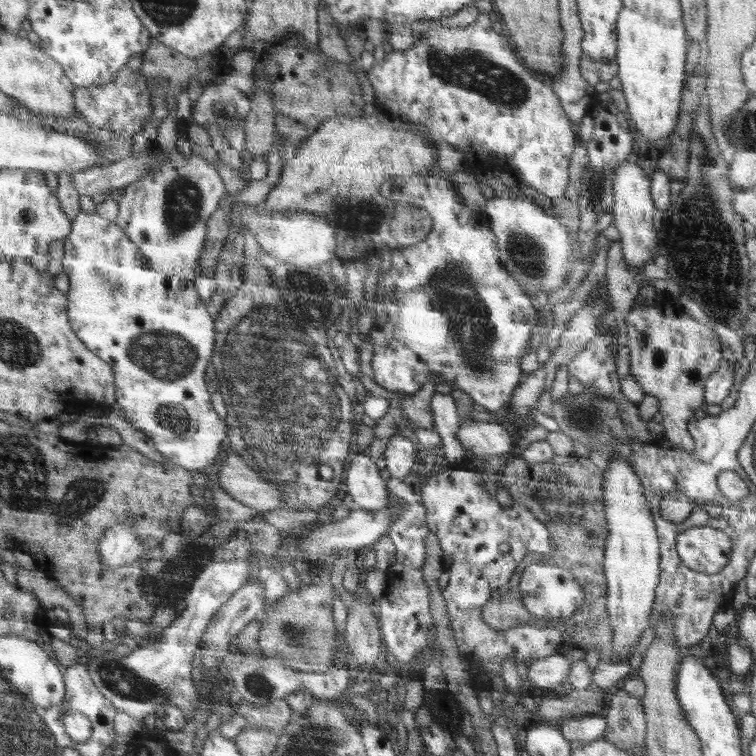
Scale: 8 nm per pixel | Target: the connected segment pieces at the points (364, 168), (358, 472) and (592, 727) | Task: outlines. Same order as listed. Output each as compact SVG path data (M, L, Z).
M365 115L332 117L304 140L294 155L286 158L277 186L260 207L285 214L314 214L328 220L336 232L336 256L344 262L356 259L364 261L385 246L392 250L409 247L424 241L430 234L434 222L426 209L406 204L397 196L384 198L380 195L380 187L386 179L393 180L396 175L428 178L429 171L437 162L436 156L432 143L411 129L390 134L390 130L380 130L380 124L368 126Z
M368 452L354 455L346 472L344 490L352 496L356 508L375 511L392 504L392 494L378 472Z
M589 715L580 719L563 721L559 724L559 729L569 742L578 740L584 744L601 738L606 732L607 722L605 716Z

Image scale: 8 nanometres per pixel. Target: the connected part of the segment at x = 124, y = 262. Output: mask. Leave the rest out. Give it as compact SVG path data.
M81 212L73 223L73 232L65 242L66 258L63 260L64 271L70 275L72 289L68 293L70 299L70 317L72 326L78 333L78 336L88 345L92 352L103 357L108 364L115 368L117 380L117 402L123 407L123 411L127 418L134 424L136 428L146 431L146 434L154 438L158 450L165 454L172 463L184 467L188 470L202 470L208 468L216 462L216 454L220 454L220 444L222 438L226 438L226 423L224 419L218 418L218 414L214 412L212 404L210 404L210 394L206 390L206 368L210 364L210 356L214 355L216 346L216 316L212 318L210 312L206 311L207 306L200 300L198 292L196 292L196 284L190 279L184 279L183 276L170 276L167 273L160 272L152 267L147 256L141 251L141 248L128 238L128 234L116 222L112 222L103 218L98 214L88 214Z

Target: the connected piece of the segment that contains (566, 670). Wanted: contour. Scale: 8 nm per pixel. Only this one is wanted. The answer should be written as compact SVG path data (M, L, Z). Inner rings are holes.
M562 654L546 656L532 662L526 670L526 676L531 685L542 689L543 692L563 691L564 679L568 682L572 662Z

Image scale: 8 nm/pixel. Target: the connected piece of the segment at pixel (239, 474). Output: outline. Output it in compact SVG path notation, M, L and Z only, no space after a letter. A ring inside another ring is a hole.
M229 452L218 470L218 482L234 500L257 511L285 505L280 488L256 474L236 453Z

